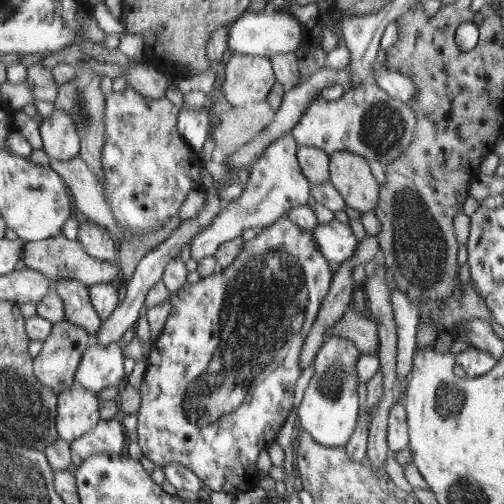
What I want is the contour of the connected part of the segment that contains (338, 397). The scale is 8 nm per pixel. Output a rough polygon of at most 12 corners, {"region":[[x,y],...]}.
{"region":[[323,342],[298,407],[318,444],[345,446],[358,420],[356,345]]}

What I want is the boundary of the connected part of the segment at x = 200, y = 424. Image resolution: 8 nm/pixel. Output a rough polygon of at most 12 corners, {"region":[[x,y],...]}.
{"region":[[285,215],[169,294],[155,466],[256,487],[334,281]]}

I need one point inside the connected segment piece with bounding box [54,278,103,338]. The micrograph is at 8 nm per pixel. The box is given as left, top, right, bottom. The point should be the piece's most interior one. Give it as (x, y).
(78, 309)

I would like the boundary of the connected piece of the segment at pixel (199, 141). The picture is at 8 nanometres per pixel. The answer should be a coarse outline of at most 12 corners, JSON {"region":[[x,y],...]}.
{"region":[[209,107],[186,108],[178,129],[200,151],[210,129]]}

